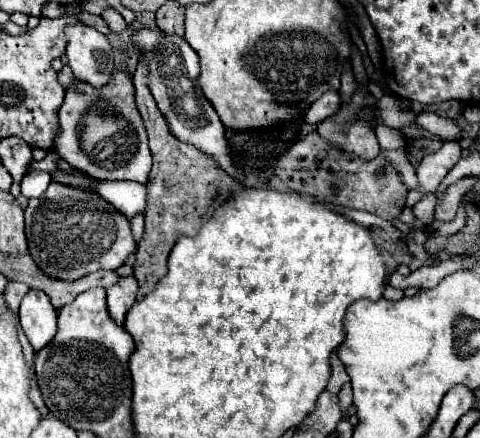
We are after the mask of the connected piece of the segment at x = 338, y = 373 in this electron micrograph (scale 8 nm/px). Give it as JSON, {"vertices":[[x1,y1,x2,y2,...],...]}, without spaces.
{"vertices":[[334,351,332,357,330,357,330,369,332,369,332,375,330,375,330,381,328,381,328,387,326,387,326,389,328,389,330,393,340,393,340,389,342,389,346,383,350,383,350,377,348,377,348,373,346,373,342,361,338,359,338,353,336,353,336,351]]}

